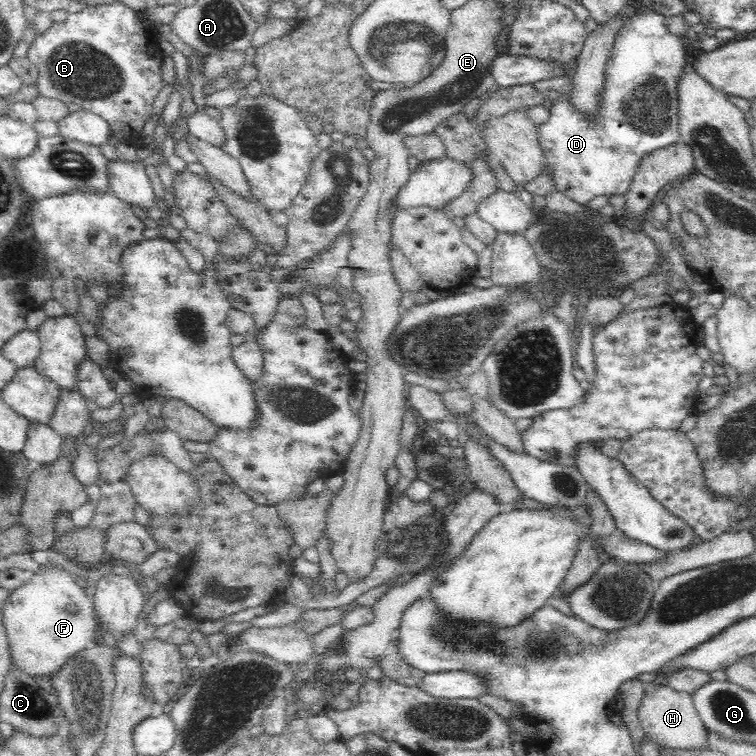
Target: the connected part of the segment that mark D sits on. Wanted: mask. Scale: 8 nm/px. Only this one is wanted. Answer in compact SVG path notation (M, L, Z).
M646 9L624 21L615 36L612 54L604 66L604 86L597 96L597 110L590 116L580 112L576 104L572 103L569 85L550 107L548 121L537 125L540 147L544 154L541 174L552 174L557 191L581 205L588 204L597 196L626 196L644 155L681 142L677 88L686 64L684 49L681 37L668 31L664 15L656 11Z

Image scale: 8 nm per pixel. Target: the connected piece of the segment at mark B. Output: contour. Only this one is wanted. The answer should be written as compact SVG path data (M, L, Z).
M122 1L104 2L98 6L86 6L77 12L67 13L65 22L53 22L48 30L38 33L27 50L27 57L39 72L35 87L40 95L57 98L64 103L74 103L88 110L110 124L114 136L122 143L140 144L140 132L144 122L154 118L153 106L162 90L160 74L162 74L162 58L148 52L150 46L150 30L140 20L132 8L126 8Z

